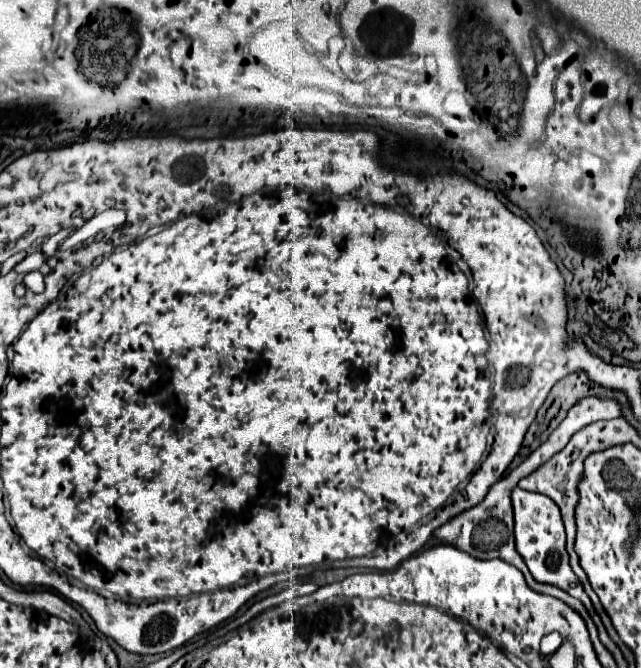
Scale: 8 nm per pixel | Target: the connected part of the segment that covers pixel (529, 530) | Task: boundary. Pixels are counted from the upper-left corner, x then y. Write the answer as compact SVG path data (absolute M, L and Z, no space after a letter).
M518 486L512 490L512 506L514 512L514 530L516 530L516 550L524 556L532 576L538 582L548 582L556 584L558 588L566 590L568 594L580 598L588 612L592 610L592 602L588 594L584 592L582 584L578 582L578 576L570 568L570 556L566 552L566 532L564 532L564 522L560 516L558 506L554 504L552 498L544 494L536 494L522 490Z

